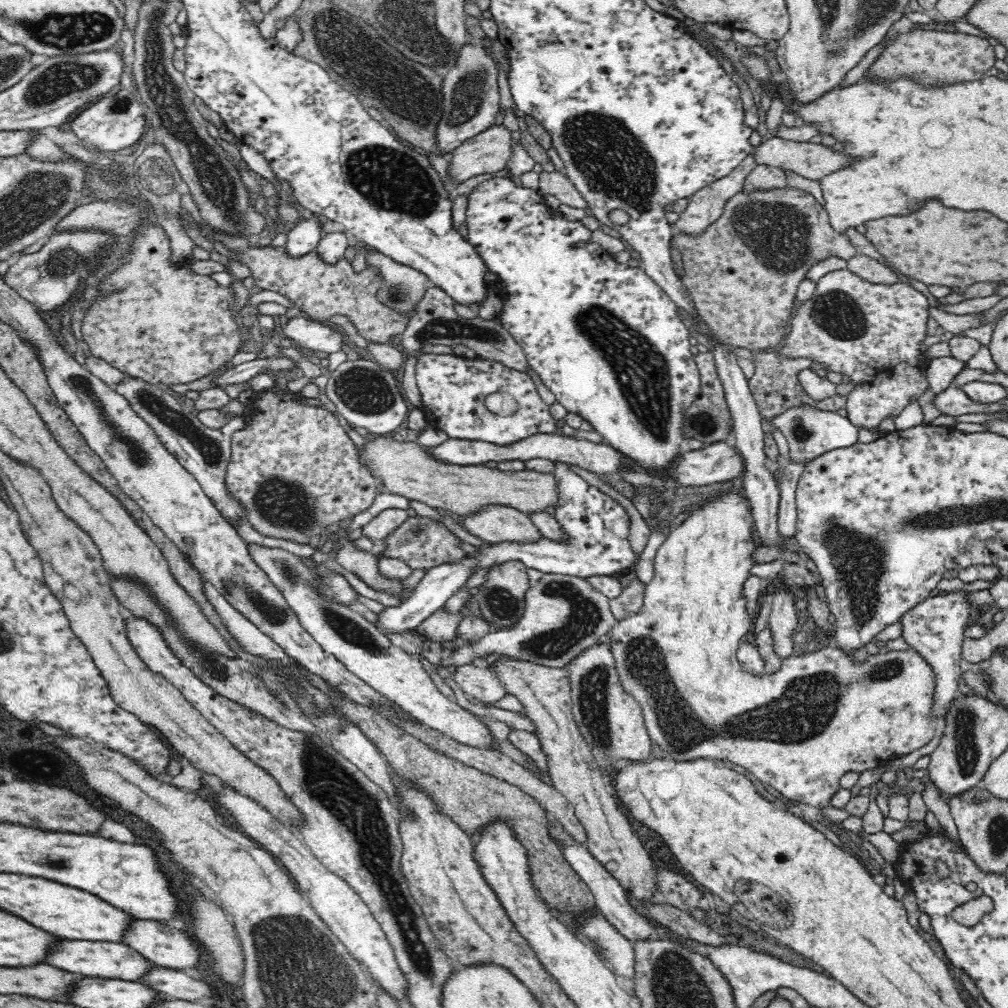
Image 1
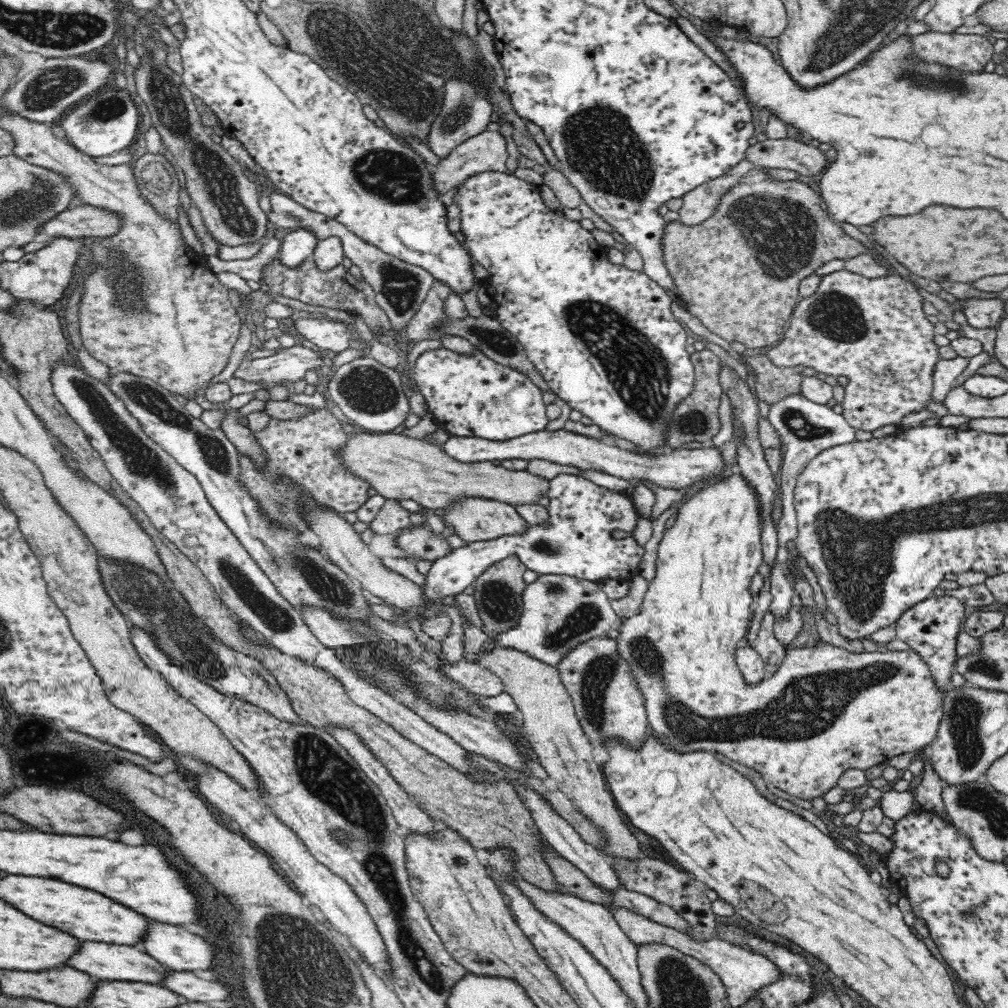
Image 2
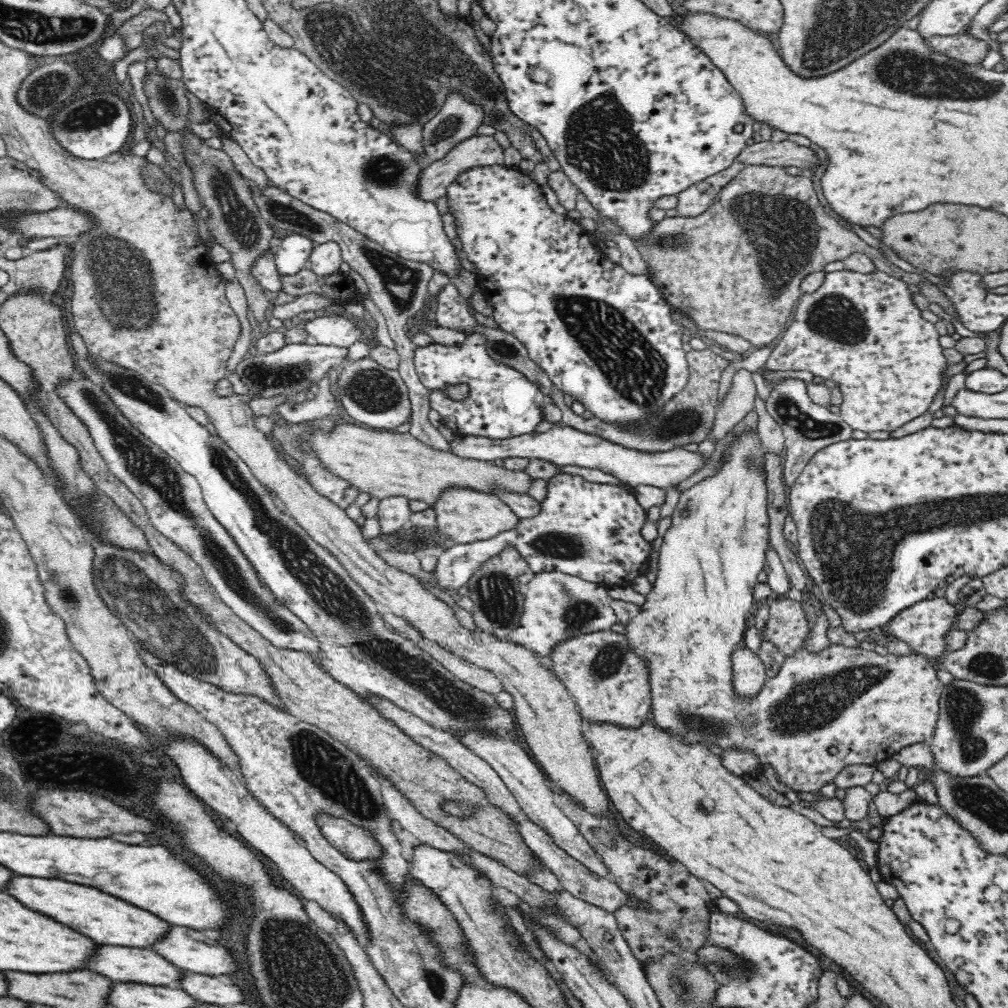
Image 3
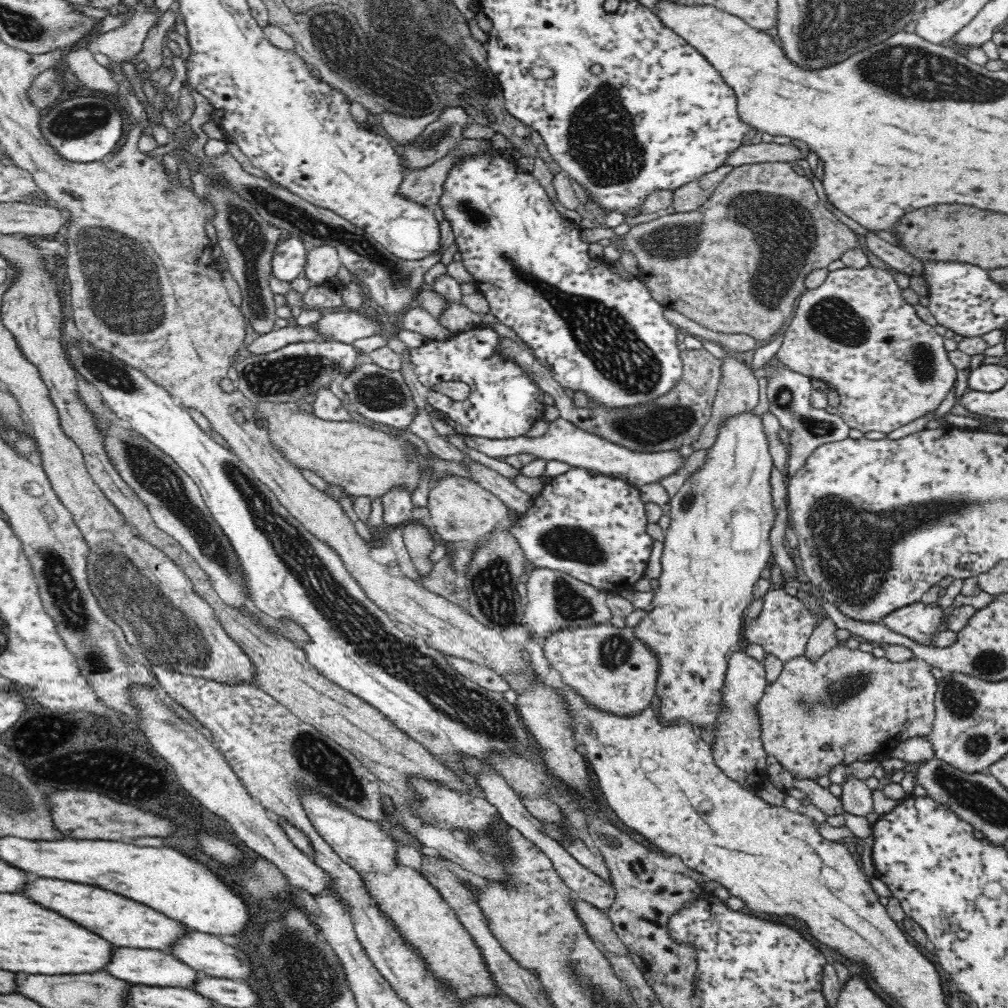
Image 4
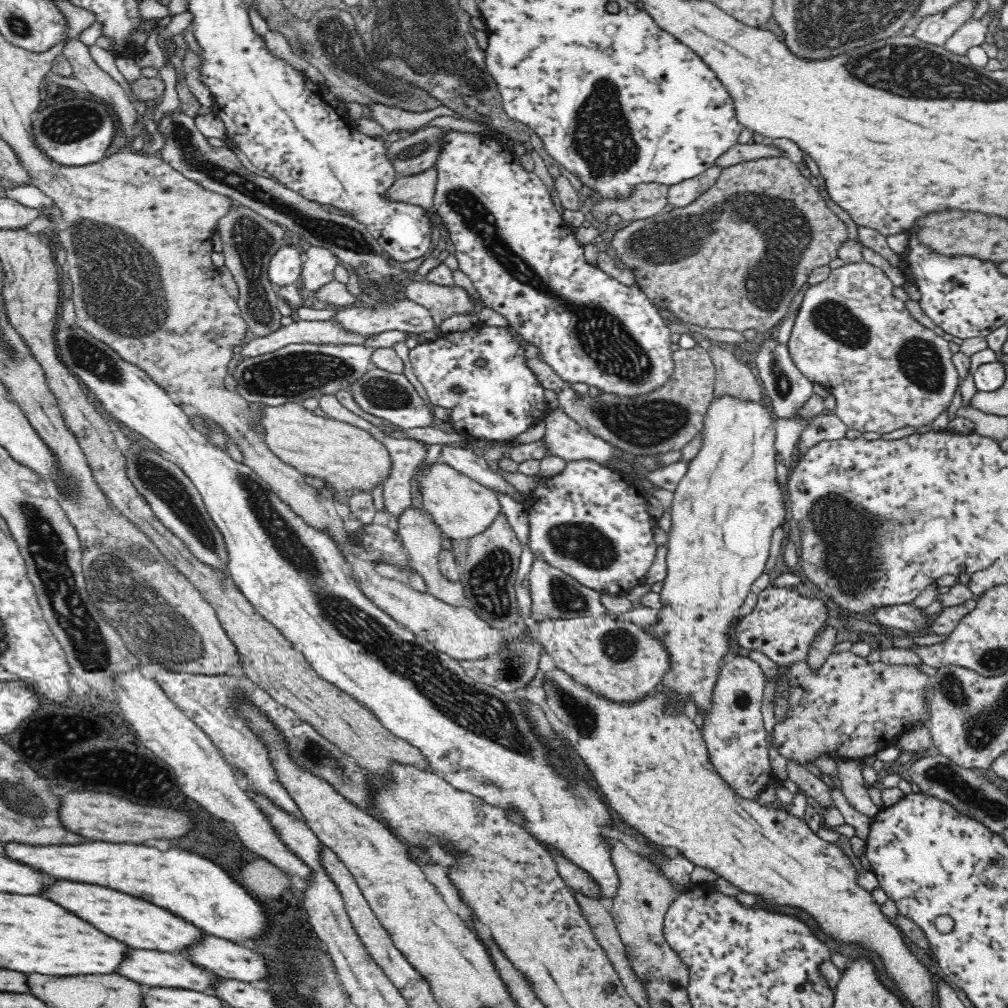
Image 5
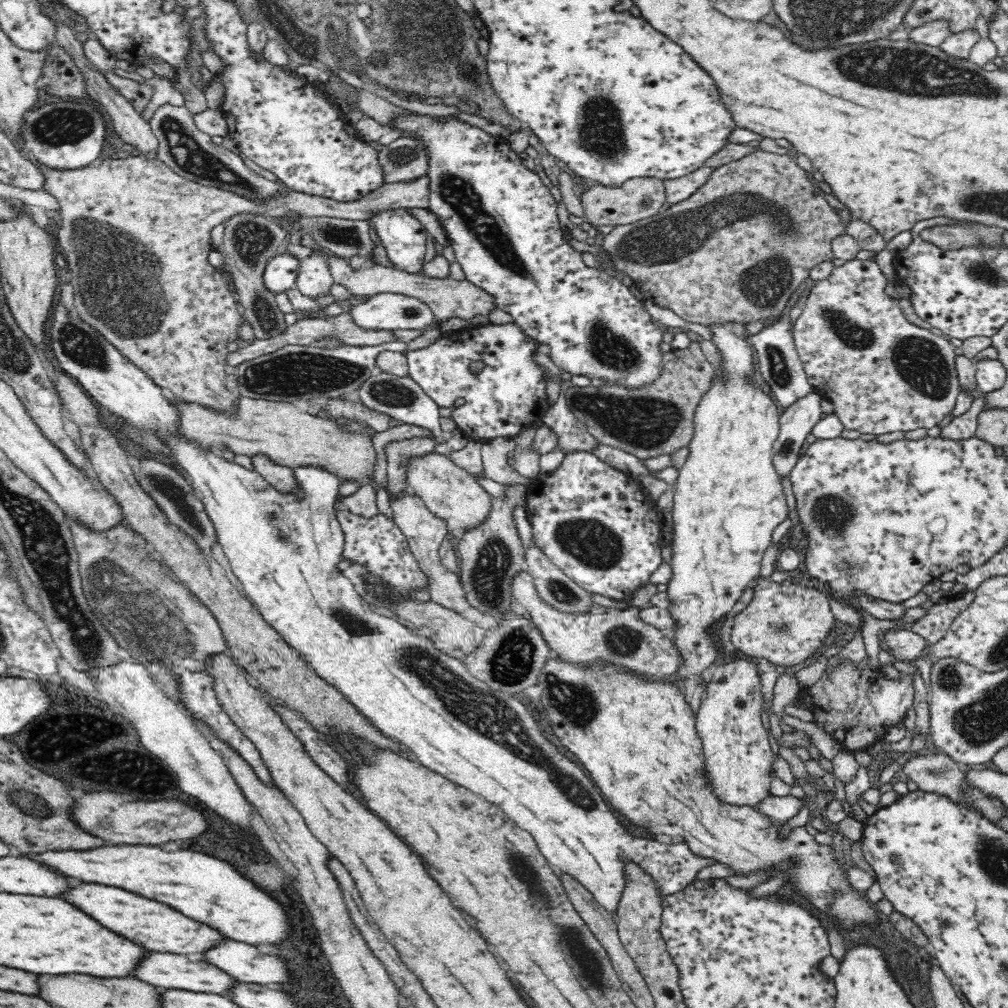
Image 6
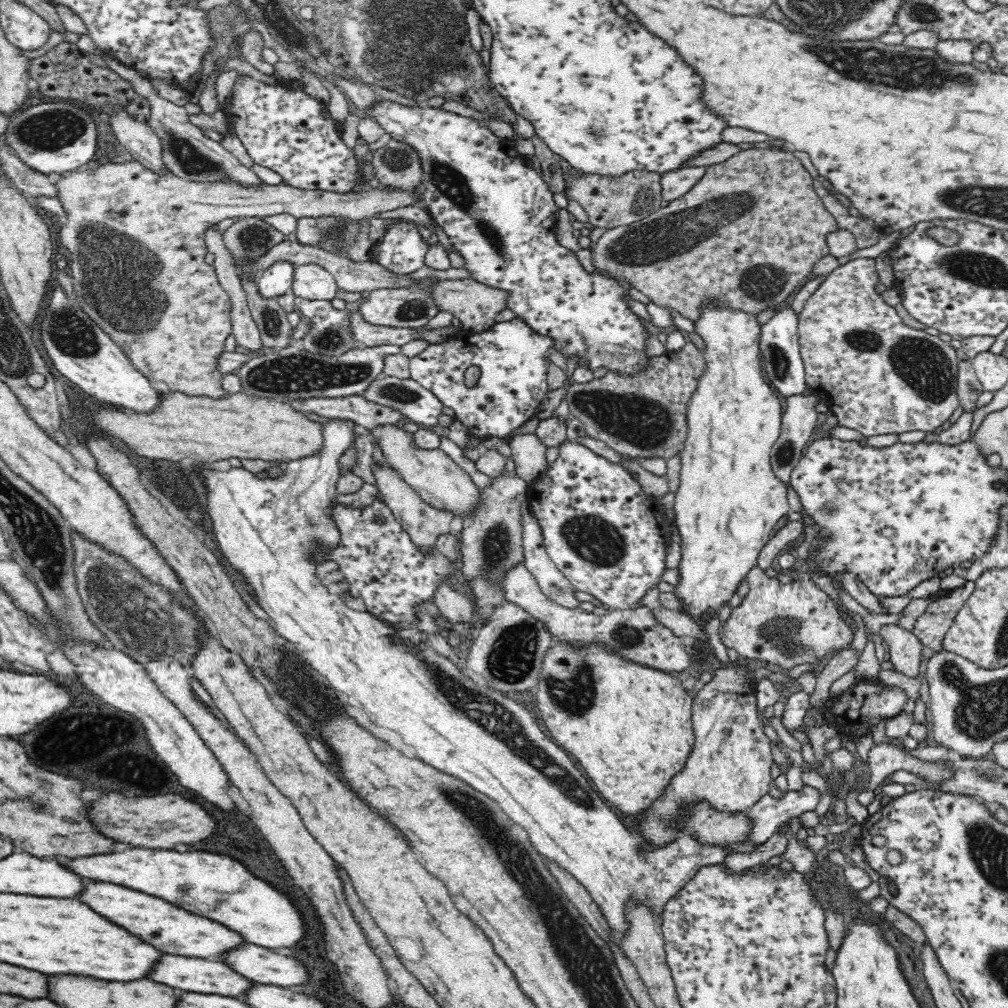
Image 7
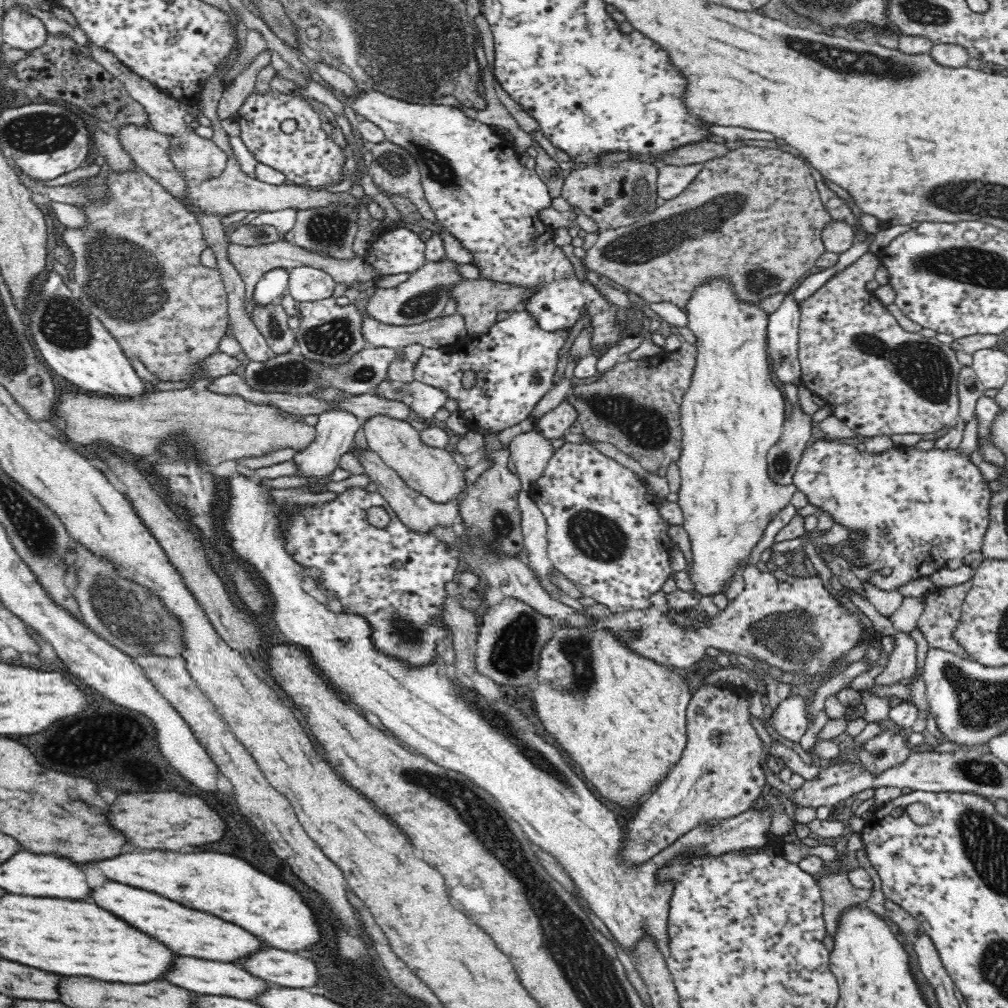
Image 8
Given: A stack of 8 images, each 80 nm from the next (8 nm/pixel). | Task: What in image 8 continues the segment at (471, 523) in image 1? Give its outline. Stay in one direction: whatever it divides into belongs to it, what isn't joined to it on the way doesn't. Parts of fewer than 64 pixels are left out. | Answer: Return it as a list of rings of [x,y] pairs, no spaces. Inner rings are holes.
[[[374,414],[372,418],[364,420],[362,426],[367,446],[378,453],[386,465],[394,469],[410,488],[430,497],[434,502],[448,502],[460,496],[466,479],[464,468],[454,461],[454,457],[446,449],[428,446],[410,422],[385,414]]]

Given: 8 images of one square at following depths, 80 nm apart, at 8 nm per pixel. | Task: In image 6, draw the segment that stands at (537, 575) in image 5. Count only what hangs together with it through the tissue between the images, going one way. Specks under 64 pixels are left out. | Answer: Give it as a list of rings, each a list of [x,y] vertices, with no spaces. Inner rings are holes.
[[[533,536],[525,550],[525,566],[544,602],[562,612],[589,612],[592,604],[590,593],[550,562],[544,551],[535,543]]]

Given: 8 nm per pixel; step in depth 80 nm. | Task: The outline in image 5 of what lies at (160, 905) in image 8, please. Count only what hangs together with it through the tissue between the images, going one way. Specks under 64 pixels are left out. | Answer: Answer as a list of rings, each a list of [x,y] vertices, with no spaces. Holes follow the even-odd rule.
[[[58,880],[44,892],[44,896],[48,896],[48,900],[54,900],[56,904],[64,906],[66,910],[74,912],[76,916],[88,920],[92,926],[96,926],[104,934],[108,934],[132,948],[138,948],[138,950],[144,948],[144,950],[160,950],[160,952],[174,952],[174,950],[184,952],[192,944],[200,942],[204,936],[204,932],[200,932],[194,924],[188,924],[177,914],[170,914],[164,908],[152,906],[150,902],[128,896],[124,892],[116,892],[112,888]]]

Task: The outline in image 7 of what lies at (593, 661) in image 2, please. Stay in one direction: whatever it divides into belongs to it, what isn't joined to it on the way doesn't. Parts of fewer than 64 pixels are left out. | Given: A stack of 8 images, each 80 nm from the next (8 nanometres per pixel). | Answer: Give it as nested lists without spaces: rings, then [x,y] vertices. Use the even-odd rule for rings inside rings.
[[[523,562],[508,568],[500,579],[502,579],[502,592],[505,600],[514,602],[534,618],[542,621],[548,627],[548,631],[553,634],[554,640],[558,639],[562,643],[574,641],[577,646],[590,645],[591,643],[605,645],[634,663],[640,663],[640,665],[656,668],[666,673],[688,670],[692,660],[696,659],[704,648],[704,645],[697,641],[695,644],[696,654],[689,654],[682,638],[675,636],[672,630],[662,625],[654,617],[652,609],[646,605],[623,611],[608,610],[603,616],[586,613],[579,607],[566,608],[542,592],[535,576],[525,567]]]

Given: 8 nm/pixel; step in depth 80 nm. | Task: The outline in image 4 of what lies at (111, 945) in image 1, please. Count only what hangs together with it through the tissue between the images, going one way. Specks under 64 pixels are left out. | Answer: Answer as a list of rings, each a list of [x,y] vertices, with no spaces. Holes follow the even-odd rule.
[[[118,948],[112,962],[106,966],[106,972],[120,980],[146,986],[192,988],[198,980],[198,972],[176,960],[172,954],[140,948]]]

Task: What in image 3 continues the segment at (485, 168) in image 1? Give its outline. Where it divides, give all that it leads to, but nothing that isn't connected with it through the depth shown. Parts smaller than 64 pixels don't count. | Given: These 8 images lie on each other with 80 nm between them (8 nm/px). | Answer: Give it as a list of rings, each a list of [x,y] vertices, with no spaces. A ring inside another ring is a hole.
[[[492,136],[470,137],[459,142],[447,156],[441,160],[424,166],[420,171],[419,180],[415,187],[415,194],[425,202],[436,203],[437,200],[447,194],[447,189],[454,183],[454,180],[466,170],[476,166],[491,166],[504,164],[503,150]]]

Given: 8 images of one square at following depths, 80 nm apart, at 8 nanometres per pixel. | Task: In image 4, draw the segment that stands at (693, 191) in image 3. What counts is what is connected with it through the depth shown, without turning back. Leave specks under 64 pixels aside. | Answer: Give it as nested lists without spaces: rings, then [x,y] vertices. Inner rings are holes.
[[[720,166],[717,170],[708,172],[700,179],[687,183],[680,189],[672,191],[673,201],[671,206],[677,212],[689,212],[698,209],[700,204],[706,201],[719,186],[719,183],[732,171],[730,166]]]

